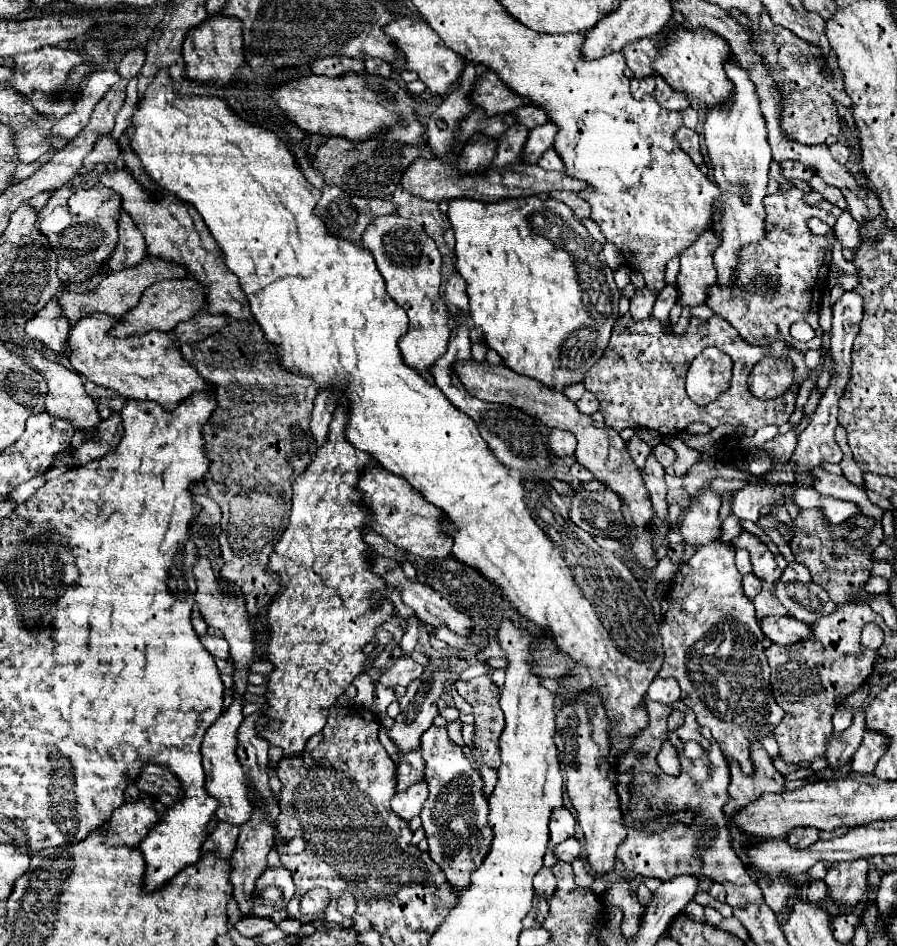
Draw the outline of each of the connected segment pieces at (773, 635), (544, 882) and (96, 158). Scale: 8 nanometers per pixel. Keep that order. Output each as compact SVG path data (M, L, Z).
M763 617L759 625L763 635L777 645L793 645L793 641L809 637L809 627L793 617Z
M549 849L547 855L545 855L545 865L543 865L541 871L535 875L535 891L541 893L541 895L545 895L547 899L555 893L555 887L557 887L555 875L553 875L553 871L551 871L551 867L553 867L555 863L557 863L557 861L555 861L551 849Z
M103 135L97 139L95 147L93 147L93 153L87 155L85 159L85 165L83 165L83 173L89 173L93 171L95 165L107 165L107 163L115 163L119 157L119 145L117 141L109 135Z

